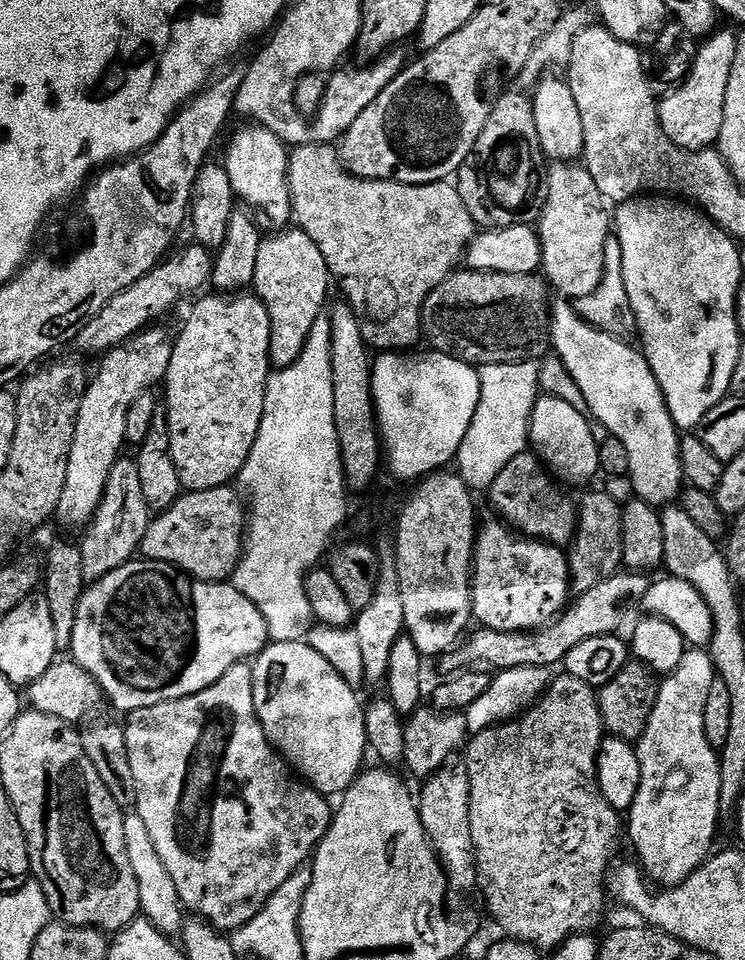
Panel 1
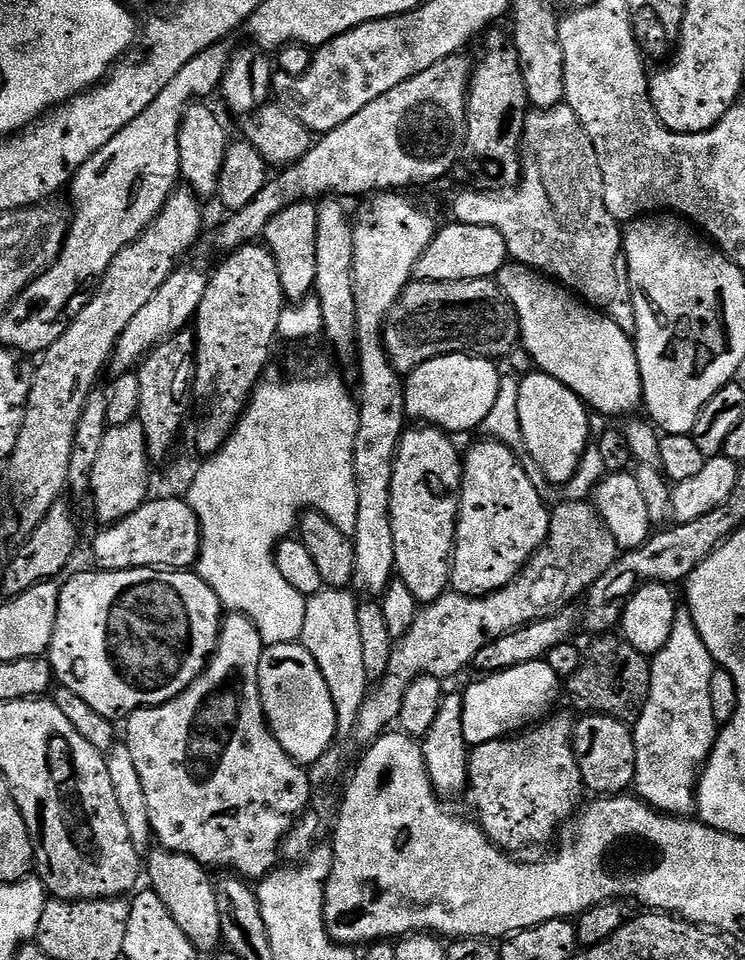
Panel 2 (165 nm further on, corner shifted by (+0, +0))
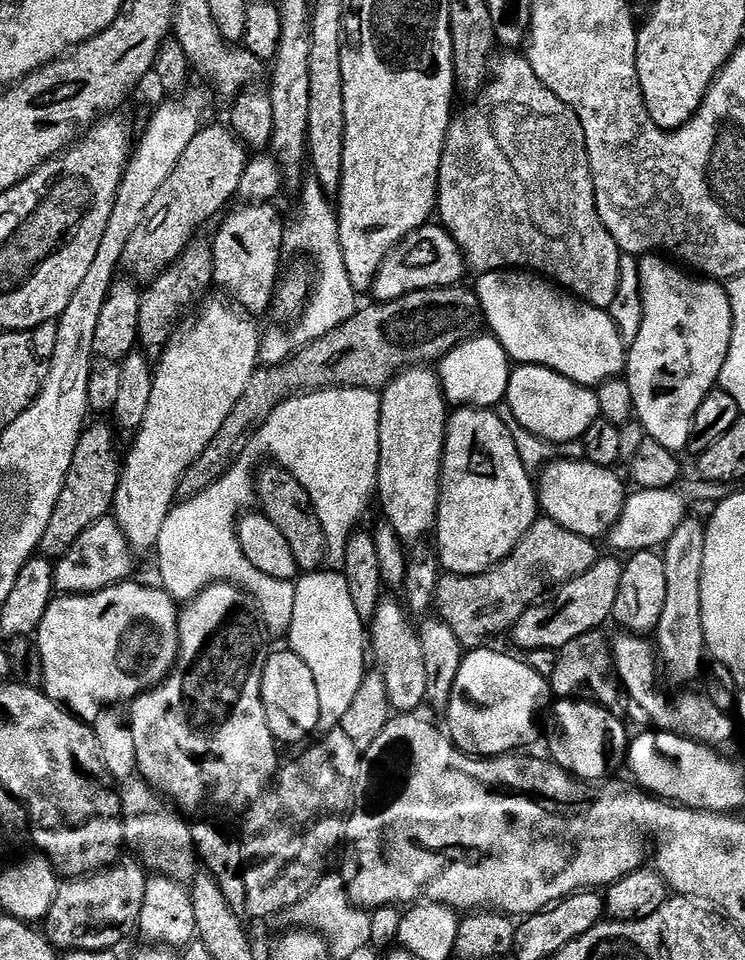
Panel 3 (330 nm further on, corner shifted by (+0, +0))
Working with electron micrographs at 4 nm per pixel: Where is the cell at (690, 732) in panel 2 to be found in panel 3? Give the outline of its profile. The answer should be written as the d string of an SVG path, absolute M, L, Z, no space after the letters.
M685 518L662 546L666 566L666 606L654 633L662 668L672 680L684 686L687 680L701 675L706 664L704 631L702 630L702 554L706 554L706 524L703 519Z

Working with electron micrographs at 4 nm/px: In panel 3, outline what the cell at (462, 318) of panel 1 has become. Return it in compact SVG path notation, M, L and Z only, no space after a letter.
M464 287L427 288L411 292L397 300L372 302L369 308L361 307L348 321L330 330L324 337L305 343L299 351L281 364L257 367L250 383L246 385L246 390L242 390L242 398L234 402L234 410L230 410L230 415L226 417L226 422L222 422L218 434L214 434L210 446L206 446L206 450L202 450L199 458L188 467L186 474L182 474L179 495L184 498L196 496L202 490L214 486L214 482L218 482L218 478L222 478L222 474L228 472L237 458L248 451L248 443L252 441L260 426L270 418L272 411L289 397L305 390L319 390L329 386L357 386L380 390L396 377L397 372L405 368L439 361L440 357L473 335L477 331L476 323L481 323L480 300L471 287Z

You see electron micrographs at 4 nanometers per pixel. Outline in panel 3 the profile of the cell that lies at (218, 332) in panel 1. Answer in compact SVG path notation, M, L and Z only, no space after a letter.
M248 202L243 206L245 208L237 212L229 211L219 221L220 229L212 240L214 280L217 285L223 284L229 297L236 296L232 298L245 312L257 314L267 308L269 311L274 304L276 285L282 276L280 260L284 256L283 230L286 220L280 217L279 210L275 208L277 205L272 202Z

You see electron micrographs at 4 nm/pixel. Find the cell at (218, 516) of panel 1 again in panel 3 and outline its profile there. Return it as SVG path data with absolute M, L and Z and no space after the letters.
M116 519L96 520L74 542L74 546L70 546L70 550L66 550L66 554L55 561L55 591L60 594L83 594L121 583L133 575L132 555L134 549Z

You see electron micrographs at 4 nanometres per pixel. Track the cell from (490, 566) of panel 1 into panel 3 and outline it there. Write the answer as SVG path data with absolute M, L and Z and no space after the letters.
M460 406L449 415L440 471L434 551L445 573L473 576L509 556L538 518L538 488L514 446L508 425L492 408Z

